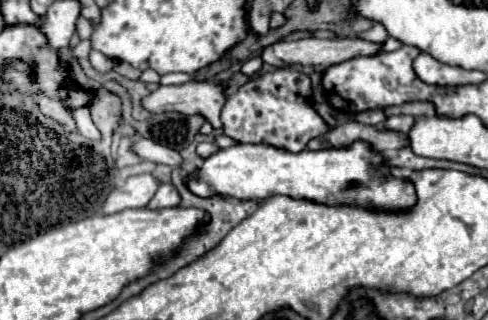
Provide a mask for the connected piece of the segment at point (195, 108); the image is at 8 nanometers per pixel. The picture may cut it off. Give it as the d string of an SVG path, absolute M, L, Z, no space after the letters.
M191 80L183 86L159 86L149 96L141 98L141 108L151 114L179 112L179 114L201 114L213 128L221 128L221 108L225 94L221 84Z

